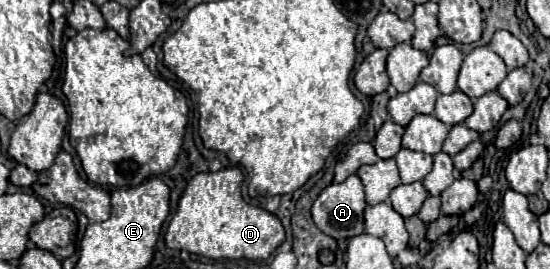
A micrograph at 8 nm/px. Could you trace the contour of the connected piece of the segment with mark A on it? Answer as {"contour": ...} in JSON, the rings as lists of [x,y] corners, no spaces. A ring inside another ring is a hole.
{"contour":[[[350,175],[344,183],[332,183],[328,185],[320,197],[312,205],[312,219],[318,225],[318,229],[332,239],[352,239],[360,233],[364,233],[364,209],[366,209],[366,199],[364,199],[364,187],[358,175]]]}

